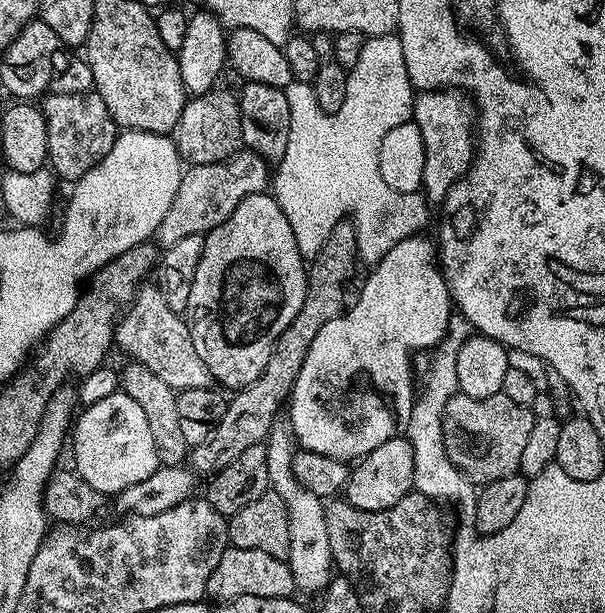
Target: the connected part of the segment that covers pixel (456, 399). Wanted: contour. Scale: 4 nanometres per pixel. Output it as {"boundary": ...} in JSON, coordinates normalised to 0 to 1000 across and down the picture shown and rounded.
{"boundary":[[[755,639],[737,659],[731,698],[734,700],[734,729],[744,750],[760,765],[762,773],[780,790],[798,790],[830,783],[830,777],[855,772],[863,750],[863,736],[869,731],[869,716],[876,713],[876,698],[883,698],[888,677],[863,659],[850,659],[843,646],[833,641],[785,649]]]}

